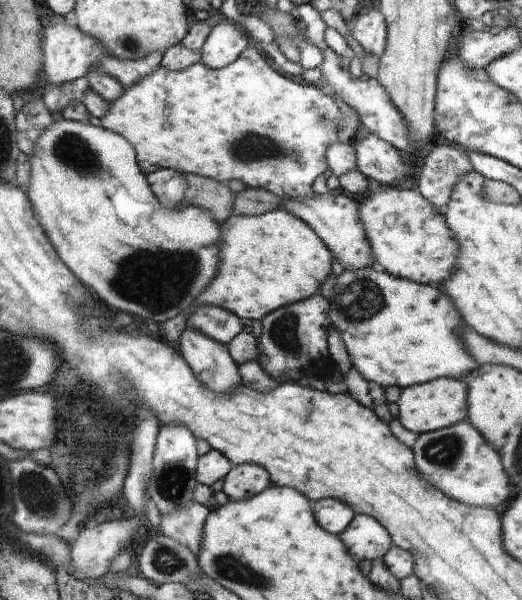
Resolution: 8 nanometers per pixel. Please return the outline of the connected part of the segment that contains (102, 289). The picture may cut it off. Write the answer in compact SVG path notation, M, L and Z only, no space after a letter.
M60 119L56 123L52 123L48 129L42 131L42 135L38 137L32 153L28 155L30 161L30 181L28 187L24 190L29 199L33 213L40 221L50 245L54 247L58 259L68 269L72 275L76 275L83 285L91 291L92 294L102 303L103 306L110 305L108 309L120 309L127 311L130 315L142 317L142 319L152 319L155 323L161 325L166 320L176 317L178 313L182 313L184 309L188 309L193 301L196 301L198 295L212 283L215 277L218 277L220 271L220 251L222 251L222 233L221 224L212 216L210 211L196 207L196 205L182 203L181 207L163 207L148 183L147 176L142 173L137 162L134 147L122 137L113 131L107 130L102 126L96 127L89 122L77 122L72 120Z

